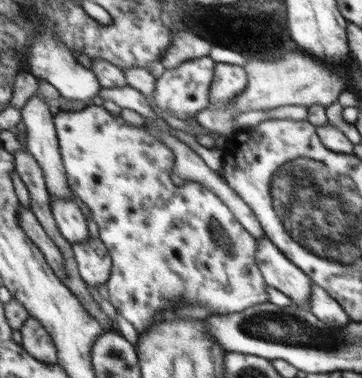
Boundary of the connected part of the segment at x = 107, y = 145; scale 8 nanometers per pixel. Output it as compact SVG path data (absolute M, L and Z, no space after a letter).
M93 104L86 106L82 111L65 112L61 110L54 116L54 127L70 189L90 209L92 218L99 227L99 239L106 245L112 257L111 273L106 281L109 292L108 300L114 305L116 311L131 323L139 333L146 333L150 329L150 325L154 325L166 311L174 311L174 309L179 309L184 305L201 305L201 307L211 309L215 314L227 315L243 311L258 303L269 302L267 284L256 260L258 241L235 219L233 212L227 208L227 205L219 200L217 195L208 191L202 183L187 181L183 185L175 185L172 182L171 174L175 154L170 147L149 135L143 129L144 127L137 128L123 123L120 115L113 116L104 107L97 107Z

